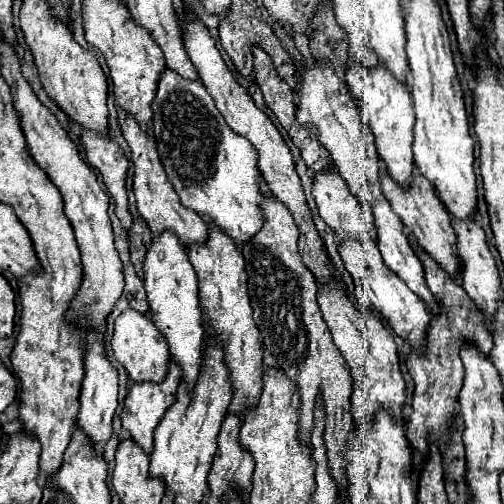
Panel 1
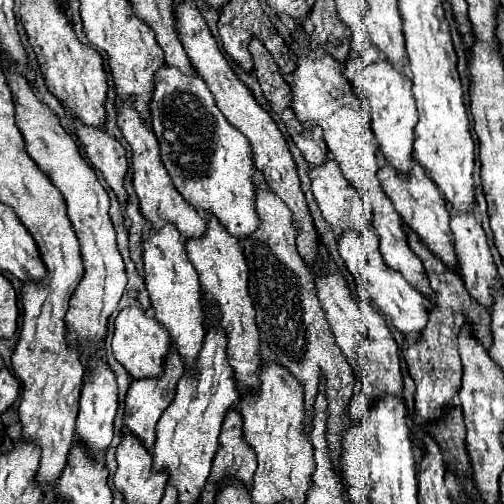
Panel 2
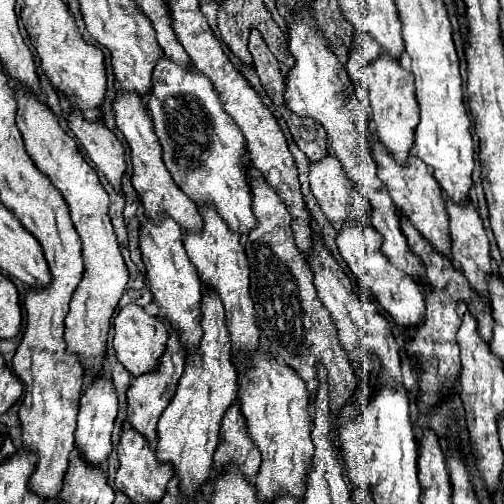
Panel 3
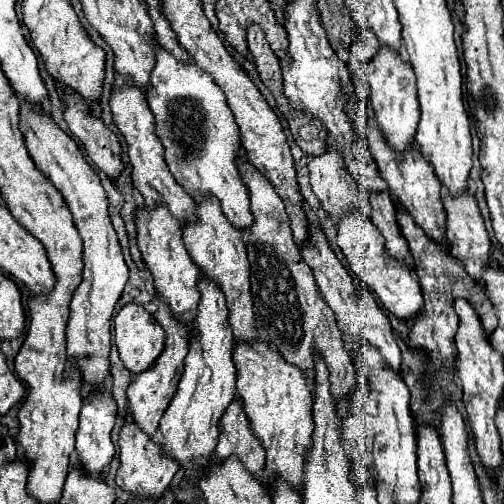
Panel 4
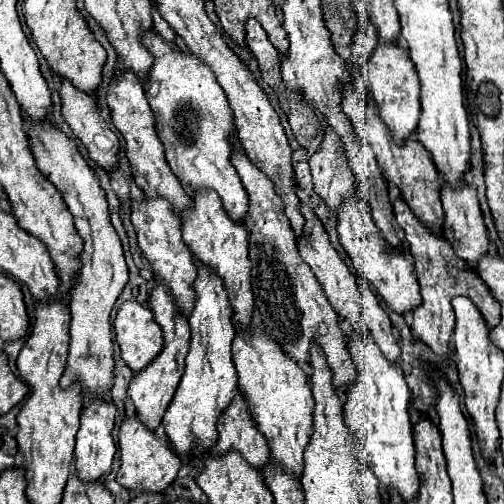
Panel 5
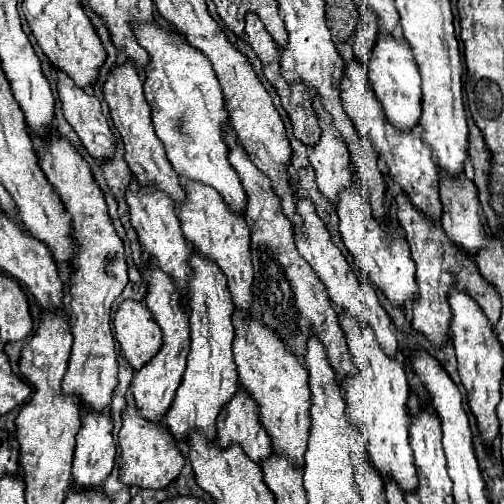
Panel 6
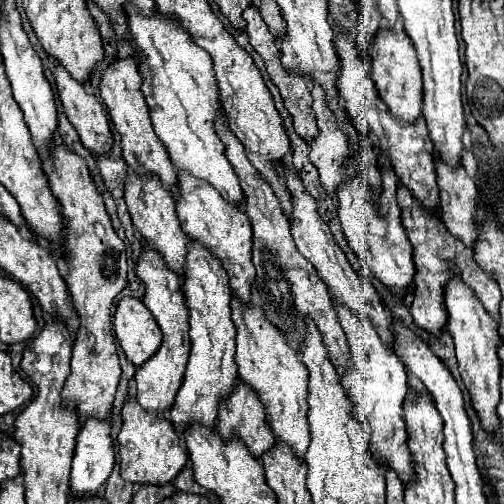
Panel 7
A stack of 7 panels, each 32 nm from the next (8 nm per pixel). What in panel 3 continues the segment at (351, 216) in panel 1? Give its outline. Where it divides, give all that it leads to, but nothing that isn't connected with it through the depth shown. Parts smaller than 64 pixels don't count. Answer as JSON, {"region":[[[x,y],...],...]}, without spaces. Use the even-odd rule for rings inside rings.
{"region":[[[330,154],[324,156],[324,160],[310,164],[310,188],[336,230],[340,230],[340,226],[350,218],[364,220],[362,216],[366,210],[362,210],[362,196],[352,180],[344,176],[344,168],[340,168],[336,156]]]}

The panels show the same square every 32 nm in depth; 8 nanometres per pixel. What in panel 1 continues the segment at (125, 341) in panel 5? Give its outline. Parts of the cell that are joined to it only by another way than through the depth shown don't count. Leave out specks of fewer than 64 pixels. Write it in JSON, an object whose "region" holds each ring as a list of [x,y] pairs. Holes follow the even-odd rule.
{"region":[[[124,310],[116,322],[114,322],[114,336],[112,336],[112,350],[114,358],[126,368],[128,376],[134,382],[144,382],[144,380],[156,380],[162,382],[168,370],[168,340],[164,340],[164,334],[156,328],[156,324],[140,314],[138,310]]]}

